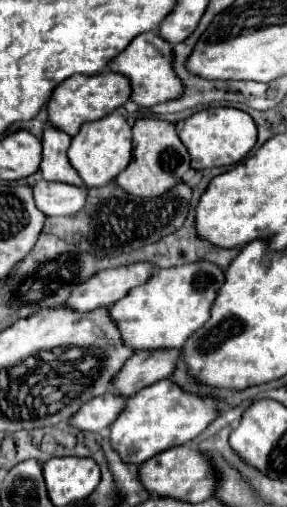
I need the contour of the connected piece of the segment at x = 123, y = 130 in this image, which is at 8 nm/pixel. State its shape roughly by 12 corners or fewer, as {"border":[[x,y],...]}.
{"border":[[120,113],[82,123],[68,159],[86,187],[104,187],[132,159]]}

